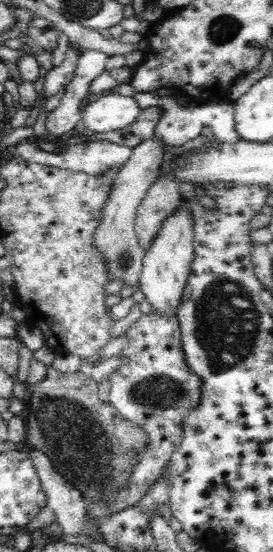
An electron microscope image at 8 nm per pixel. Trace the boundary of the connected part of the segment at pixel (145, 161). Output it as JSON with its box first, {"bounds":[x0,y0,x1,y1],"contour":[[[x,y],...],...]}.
{"bounds":[92,137,166,304],"contour":[[[153,137],[132,148],[131,156],[119,169],[118,175],[110,187],[110,195],[108,195],[104,209],[102,209],[102,221],[98,223],[94,237],[92,237],[94,248],[102,254],[102,260],[110,266],[108,271],[111,274],[111,281],[122,279],[125,282],[124,287],[138,286],[132,296],[134,302],[139,304],[145,299],[139,281],[145,252],[139,246],[135,236],[135,215],[142,198],[150,186],[161,176],[160,167],[166,161],[164,159],[164,155],[166,155],[164,145],[165,143],[162,140]]]}

